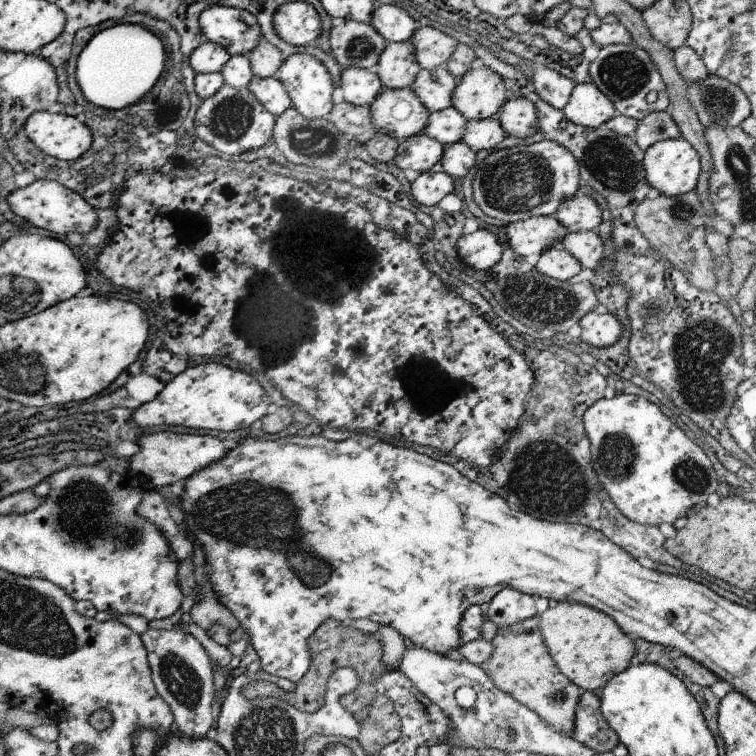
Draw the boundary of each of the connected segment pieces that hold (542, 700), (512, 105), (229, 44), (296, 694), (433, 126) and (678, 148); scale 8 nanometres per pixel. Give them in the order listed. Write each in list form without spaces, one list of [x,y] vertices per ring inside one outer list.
[[[539,616],[528,617],[522,622],[517,622],[506,627],[498,627],[497,633],[491,640],[493,651],[485,663],[479,664],[482,670],[492,679],[492,682],[502,692],[514,697],[522,705],[534,711],[548,723],[554,730],[562,734],[570,734],[574,728],[576,709],[580,700],[579,686],[564,676],[554,659],[550,656],[545,640],[541,635],[538,624]]]
[[[527,98],[509,99],[502,105],[496,117],[506,136],[526,138],[532,136],[538,128],[537,108]]]
[[[210,3],[199,16],[199,25],[202,34],[208,41],[219,44],[229,51],[231,55],[245,55],[260,43],[262,38],[261,25],[257,17],[251,12],[241,8],[232,8],[218,3]]]
[[[328,619],[322,623],[310,638],[306,640],[311,652],[311,665],[305,675],[297,683],[294,692],[287,694],[289,703],[301,712],[317,712],[325,704],[326,682],[334,670],[352,667],[358,673],[361,683],[357,690],[344,695],[339,700],[342,706],[356,718],[365,718],[369,713],[373,700],[377,697],[377,680],[388,670],[382,662],[383,644],[377,635],[366,635],[364,632],[341,625],[339,619]]]
[[[450,105],[448,108],[429,114],[423,133],[445,146],[461,140],[466,123],[468,121],[464,116]]]
[[[683,137],[675,140],[662,140],[652,144],[645,151],[643,159],[646,181],[651,188],[660,190],[661,195],[668,197],[679,196],[697,189],[701,170],[701,159],[696,148]]]

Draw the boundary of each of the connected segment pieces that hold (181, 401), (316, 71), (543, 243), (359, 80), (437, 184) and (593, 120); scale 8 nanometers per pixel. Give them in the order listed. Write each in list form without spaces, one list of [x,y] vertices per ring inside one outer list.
[[[202,362],[188,367],[165,383],[164,390],[153,401],[141,404],[134,410],[133,419],[142,428],[168,424],[230,432],[258,424],[258,420],[267,414],[269,404],[266,391],[250,374],[239,369],[233,370],[221,362]]]
[[[295,52],[285,58],[282,66],[278,69],[276,78],[284,85],[288,91],[291,100],[291,106],[294,107],[302,116],[309,119],[322,119],[332,110],[334,102],[332,101],[332,92],[334,84],[330,79],[328,69],[311,54]]]
[[[538,215],[504,227],[508,244],[516,254],[520,254],[520,258],[529,254],[542,254],[554,245],[559,246],[561,240],[569,234],[568,229],[553,215]]]
[[[357,66],[343,68],[340,75],[340,90],[346,102],[357,107],[372,104],[375,96],[382,90],[383,85],[375,69],[365,69]]]
[[[440,169],[423,172],[412,182],[412,194],[420,204],[436,206],[446,194],[454,192],[454,181]]]
[[[576,83],[561,111],[570,122],[585,128],[599,128],[618,115],[614,104],[593,83]]]

